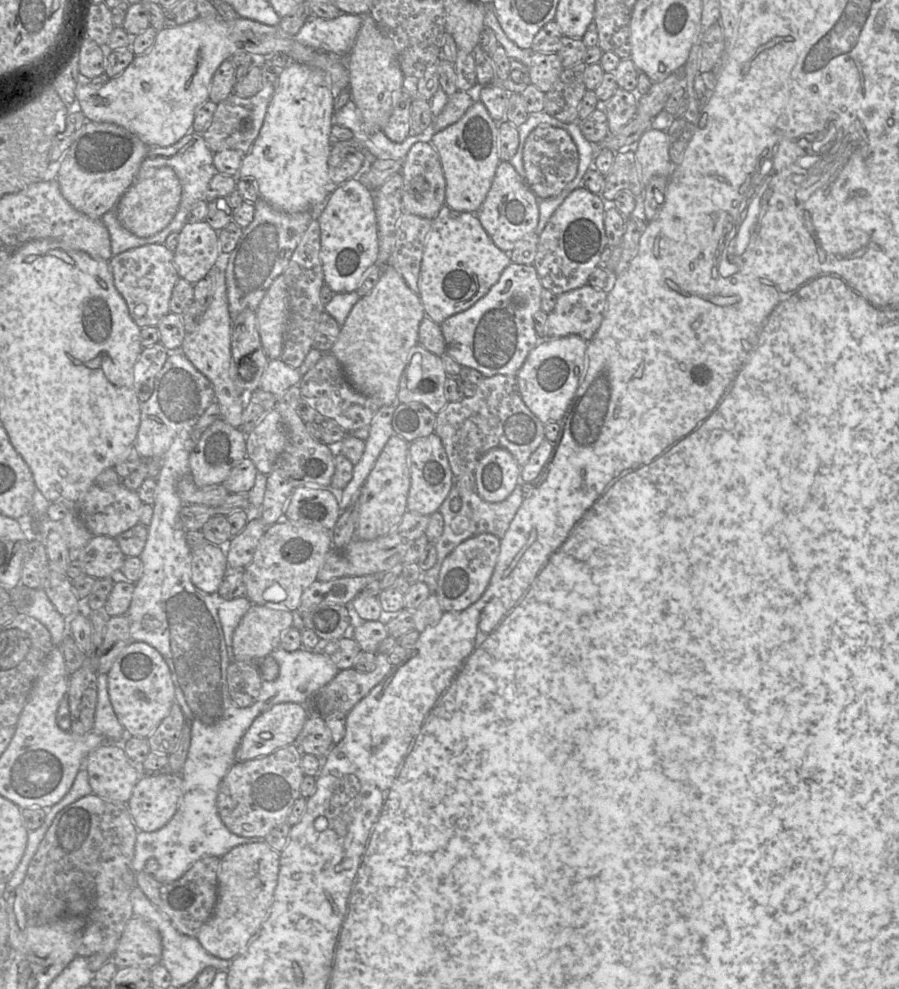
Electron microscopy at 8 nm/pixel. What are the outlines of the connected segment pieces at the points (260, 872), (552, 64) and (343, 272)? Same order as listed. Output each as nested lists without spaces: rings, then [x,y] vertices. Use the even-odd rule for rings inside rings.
[[[265,840],[240,844],[221,857],[218,901],[213,915],[203,924],[196,937],[209,954],[231,961],[250,946],[269,915],[279,869],[280,853]]]
[[[532,52],[529,66],[530,81],[544,93],[550,91],[564,70],[554,52]]]
[[[358,177],[350,178],[329,196],[318,222],[325,284],[335,293],[357,291],[367,276],[367,270],[375,265],[379,253],[374,192]]]

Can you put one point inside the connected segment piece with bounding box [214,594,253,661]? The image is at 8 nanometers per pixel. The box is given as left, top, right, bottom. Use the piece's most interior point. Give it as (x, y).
(230, 612)

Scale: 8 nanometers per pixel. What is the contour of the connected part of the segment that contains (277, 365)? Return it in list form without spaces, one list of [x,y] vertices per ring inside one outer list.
[[[279,359],[268,361],[267,367],[260,380],[260,388],[281,398],[287,389],[298,385],[302,375],[300,372]]]

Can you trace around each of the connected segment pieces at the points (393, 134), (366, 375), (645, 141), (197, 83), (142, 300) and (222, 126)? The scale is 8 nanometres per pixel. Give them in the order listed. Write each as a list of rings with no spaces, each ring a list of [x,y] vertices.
[[[403,88],[393,94],[392,113],[382,129],[393,142],[403,142],[411,134],[412,101],[413,98]]]
[[[389,265],[383,270],[370,293],[361,297],[353,306],[330,350],[340,363],[348,382],[357,392],[378,401],[381,406],[391,406],[397,402],[400,377],[407,365],[407,359],[409,360],[410,350],[418,344],[419,326],[424,317],[420,296],[414,293],[396,269]]]
[[[650,128],[645,131],[638,140],[635,158],[644,186],[654,176],[670,178],[675,167],[669,155],[669,137],[663,130]]]
[[[238,17],[233,21],[225,21],[223,19],[197,19],[190,21],[180,26],[176,27],[164,27],[162,30],[156,33],[154,43],[148,51],[143,54],[134,56],[132,62],[117,76],[110,78],[108,82],[103,84],[101,87],[94,87],[89,83],[89,80],[79,79],[77,86],[75,88],[76,106],[84,114],[87,121],[93,122],[106,122],[113,123],[118,126],[123,127],[129,132],[136,135],[144,144],[148,147],[168,147],[187,134],[193,134],[192,123],[194,121],[195,113],[199,107],[201,107],[209,98],[209,89],[212,82],[213,75],[218,67],[224,60],[230,59],[231,56],[236,52],[249,52],[255,58],[263,58],[264,56],[272,56],[274,53],[281,52],[286,54],[291,62],[297,62],[300,64],[305,64],[314,68],[323,70],[328,74],[332,82],[332,93],[334,98],[340,94],[343,89],[350,88],[350,78],[347,68],[347,57],[337,56],[322,50],[312,49],[310,47],[304,46],[299,43],[294,36],[290,36],[285,33],[279,25],[268,26],[260,22]]]
[[[164,244],[143,245],[112,256],[109,264],[115,287],[124,298],[133,321],[141,329],[156,327],[170,312],[172,290],[180,278],[174,264],[174,252]]]
[[[261,67],[261,89],[254,96],[241,98],[236,93],[232,93],[217,104],[210,125],[201,134],[212,152],[232,149],[244,156],[250,151],[263,125],[268,106],[277,87],[277,79],[277,73]]]

